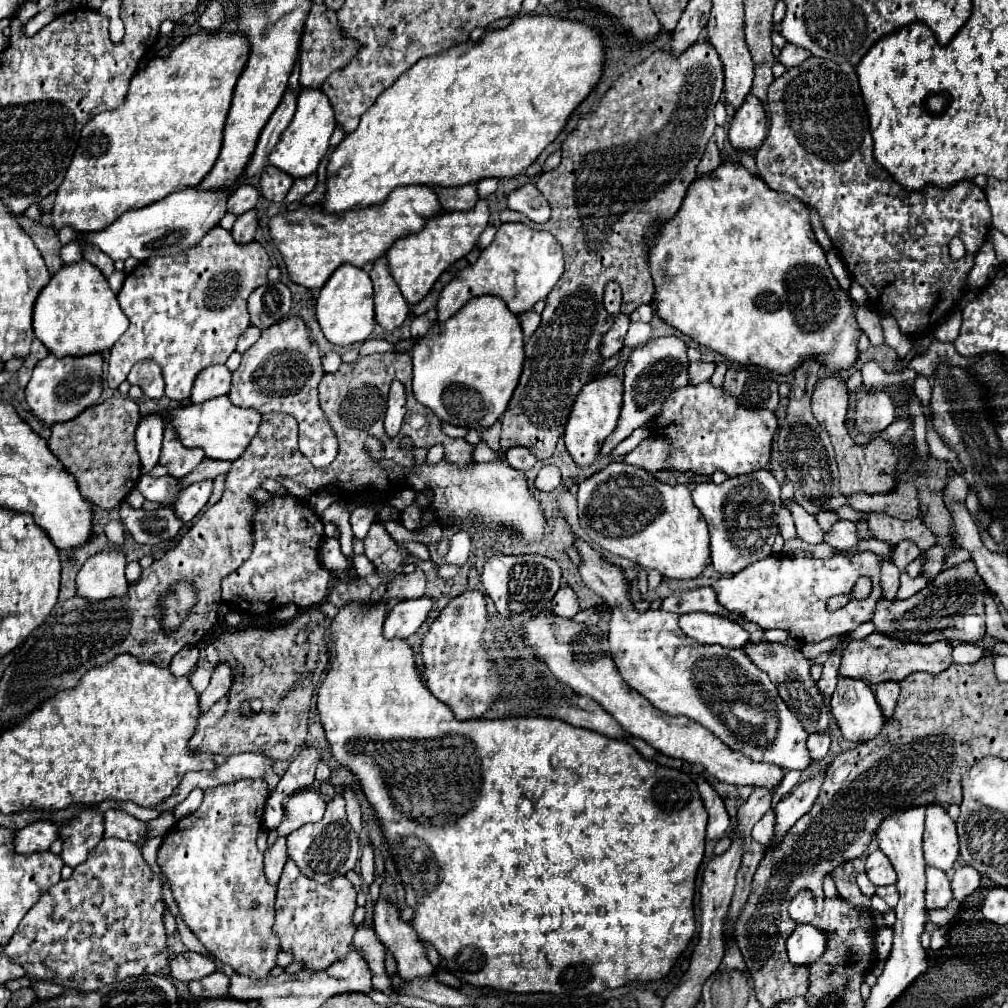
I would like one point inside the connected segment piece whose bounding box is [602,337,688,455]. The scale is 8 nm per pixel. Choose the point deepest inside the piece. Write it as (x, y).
(653, 372)

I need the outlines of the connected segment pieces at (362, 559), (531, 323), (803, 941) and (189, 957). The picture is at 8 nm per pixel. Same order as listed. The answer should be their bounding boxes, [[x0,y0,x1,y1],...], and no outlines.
[[352,555,376,577],[520,311,540,339],[786,923,830,965],[170,951,216,983]]

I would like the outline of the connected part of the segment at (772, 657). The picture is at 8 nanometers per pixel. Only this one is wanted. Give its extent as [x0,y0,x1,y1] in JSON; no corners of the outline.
[744,643,830,733]

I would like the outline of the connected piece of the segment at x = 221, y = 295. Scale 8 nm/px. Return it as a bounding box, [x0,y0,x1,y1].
[108,225,272,401]

